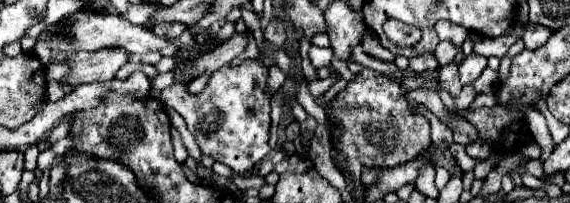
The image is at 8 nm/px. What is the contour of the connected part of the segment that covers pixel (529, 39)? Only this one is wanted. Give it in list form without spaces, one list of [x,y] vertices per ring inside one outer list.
[[[530,23],[530,25],[526,25],[526,33],[524,33],[522,41],[524,41],[526,49],[534,51],[534,49],[542,47],[550,35],[552,35],[552,31],[548,31],[548,27],[536,27]]]

